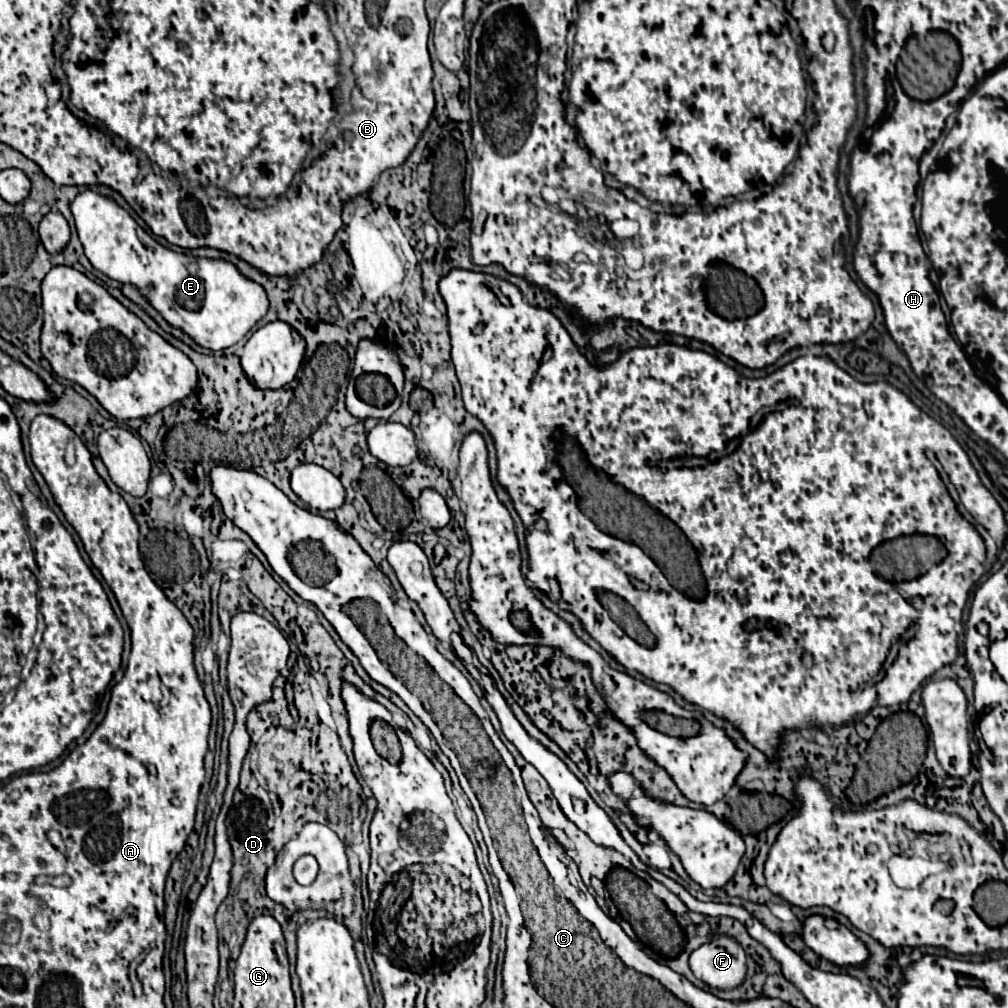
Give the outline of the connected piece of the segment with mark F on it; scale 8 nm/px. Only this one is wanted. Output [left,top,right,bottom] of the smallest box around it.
[689,935,747,991]

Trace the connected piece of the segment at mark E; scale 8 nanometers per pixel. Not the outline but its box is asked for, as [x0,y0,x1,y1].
[71,189,269,351]

